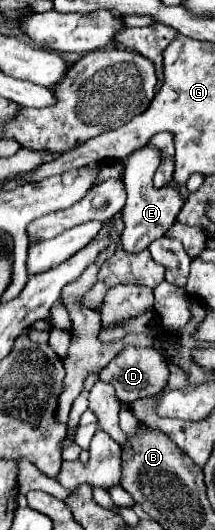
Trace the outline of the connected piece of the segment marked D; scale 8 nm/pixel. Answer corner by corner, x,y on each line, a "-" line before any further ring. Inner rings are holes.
127,346
125,350
121,350
121,354
117,354
117,358
113,358
113,362
109,362
109,366
105,366
99,372
99,380
111,384
115,388
115,396
125,404
161,392
167,384
167,378
169,370
165,358
155,348
137,348
137,346

